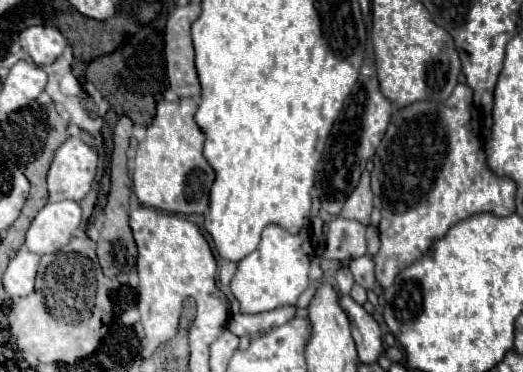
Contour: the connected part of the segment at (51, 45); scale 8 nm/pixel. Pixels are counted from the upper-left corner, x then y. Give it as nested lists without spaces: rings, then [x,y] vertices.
[[[31,26],[31,28],[25,28],[19,34],[19,40],[21,40],[23,50],[39,66],[53,64],[55,58],[67,46],[67,40],[61,36],[61,32],[57,28],[51,28],[51,26]]]

